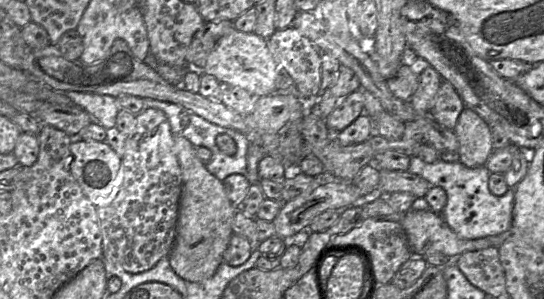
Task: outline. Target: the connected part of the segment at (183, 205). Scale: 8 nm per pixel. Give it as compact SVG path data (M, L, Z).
M180 134L174 136L174 143L181 169L181 195L174 242L167 257L179 277L189 282L202 282L212 277L223 262L223 253L233 234L233 204L222 181L197 157L194 145Z

